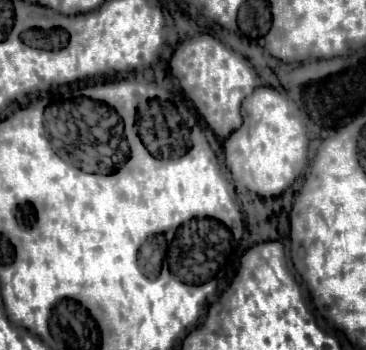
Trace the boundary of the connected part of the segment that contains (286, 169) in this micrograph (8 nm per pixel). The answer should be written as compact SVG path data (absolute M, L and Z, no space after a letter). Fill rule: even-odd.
M256 87L256 91L242 103L242 115L242 127L224 141L226 165L232 179L264 199L278 197L302 175L306 167L306 125L302 125L302 117L294 101L272 87Z

